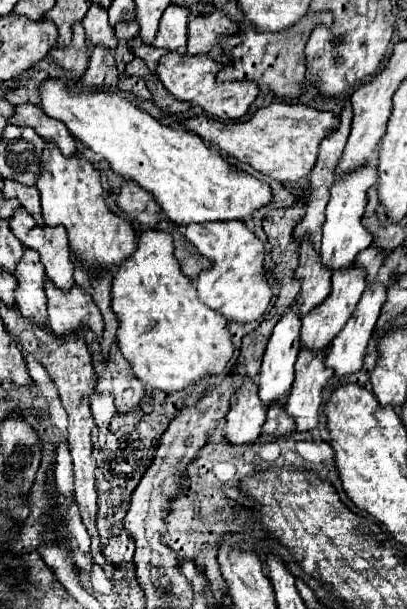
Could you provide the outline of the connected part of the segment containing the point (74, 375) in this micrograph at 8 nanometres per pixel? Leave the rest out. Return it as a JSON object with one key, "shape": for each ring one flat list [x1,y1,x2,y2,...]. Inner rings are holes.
{"shape":[[27,320,27,328,33,330,37,344,39,344,39,352,35,354,35,358,43,364,43,368,47,370,47,374,51,376,51,380,55,382,63,408,67,410,69,416,69,426,67,426,67,444,73,456,73,472,75,472,75,502,79,506,79,514,81,520,91,536,91,554,93,560,105,570,107,578,113,580,115,574,115,564,111,564,103,550,101,550,101,542,99,542,99,534,97,534,97,488,95,488,95,468,97,468,97,458,95,452,99,452,99,444,97,444,97,426,93,422,91,416,91,408,89,408,89,398,91,398,91,390,95,390,97,386,97,374,93,370,91,364,91,352,85,344,85,340,65,340,65,344,61,344,61,340,57,340,57,336,45,332,45,328,37,328,35,324,29,324]]}

